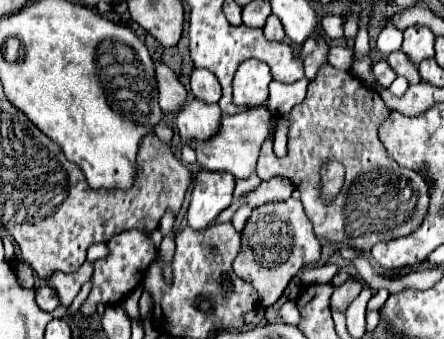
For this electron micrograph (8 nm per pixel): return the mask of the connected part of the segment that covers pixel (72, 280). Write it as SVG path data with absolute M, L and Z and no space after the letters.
M85 262L77 272L66 274L57 270L46 281L49 286L57 290L61 305L68 308L81 287L91 278L91 274L93 274L93 266L91 266L91 262Z

